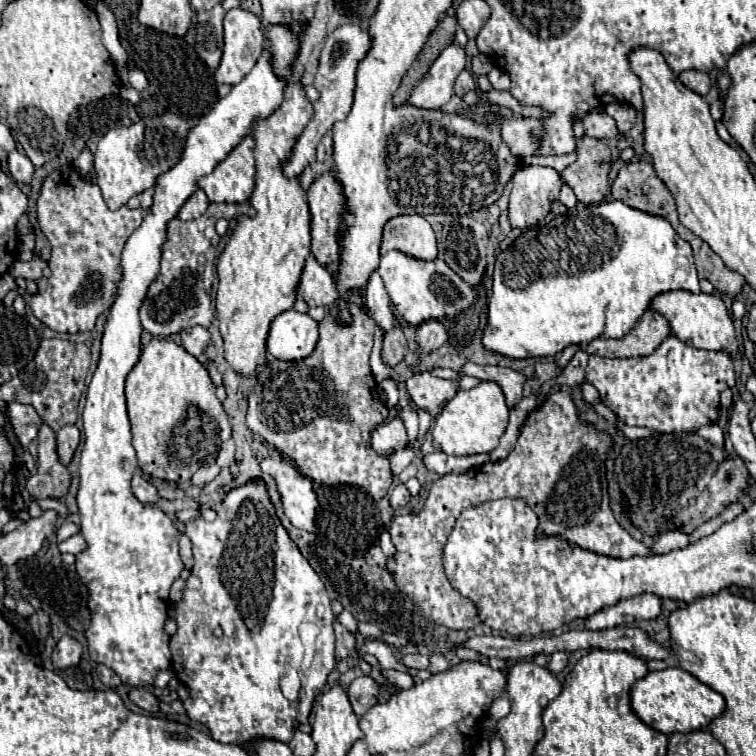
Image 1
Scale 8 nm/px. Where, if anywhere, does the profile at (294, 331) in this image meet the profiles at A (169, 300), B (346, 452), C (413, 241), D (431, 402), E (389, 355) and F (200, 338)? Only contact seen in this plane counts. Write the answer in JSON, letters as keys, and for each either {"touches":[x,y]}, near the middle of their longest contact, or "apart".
{"A":"apart","B":{"touches":[305,357]},"C":"apart","D":"apart","E":"apart","F":"apart"}

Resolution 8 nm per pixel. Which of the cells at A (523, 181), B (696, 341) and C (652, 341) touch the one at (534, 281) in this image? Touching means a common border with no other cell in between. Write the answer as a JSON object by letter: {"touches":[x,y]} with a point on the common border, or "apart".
{"A":{"touches":[532,226]},"B":{"touches":[672,290]},"C":{"touches":[619,337]}}

